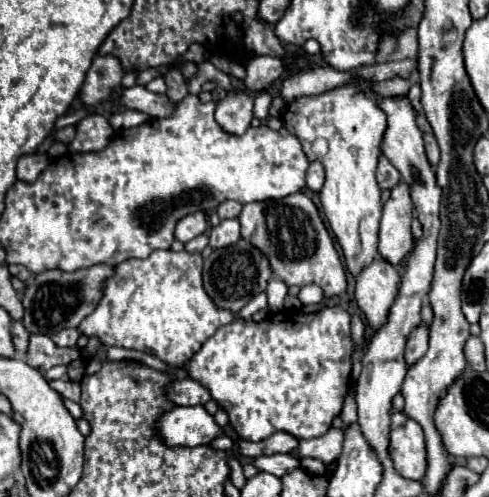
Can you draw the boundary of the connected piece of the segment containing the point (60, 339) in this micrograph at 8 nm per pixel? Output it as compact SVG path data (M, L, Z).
M62 329L58 333L52 335L52 341L58 345L58 347L70 347L70 349L76 349L78 345L78 339L80 339L80 329Z

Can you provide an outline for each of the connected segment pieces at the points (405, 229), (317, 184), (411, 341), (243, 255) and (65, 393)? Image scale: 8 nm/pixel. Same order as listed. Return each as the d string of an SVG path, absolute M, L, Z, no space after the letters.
M398 183L392 189L390 199L384 203L380 219L380 237L378 237L380 257L394 267L398 267L402 259L410 255L414 249L410 221L412 221L410 187L406 183Z
M312 161L306 171L306 187L312 191L320 191L324 185L324 165L320 161Z
M418 323L408 339L406 339L406 363L412 365L416 363L428 349L428 327L424 323Z
M240 239L232 247L214 249L212 255L204 259L204 269L202 269L204 289L208 297L214 301L218 309L228 309L232 313L238 313L250 301L250 297L256 297L258 293L266 291L268 279L272 275L274 273L268 257L264 257L264 253L246 239Z
M58 379L58 381L50 381L50 387L56 389L62 397L80 403L80 383L70 379Z

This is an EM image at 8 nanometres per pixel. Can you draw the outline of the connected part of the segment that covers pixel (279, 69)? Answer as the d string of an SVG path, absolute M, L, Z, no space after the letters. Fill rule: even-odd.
M252 57L246 65L244 87L248 93L266 91L284 73L284 63L276 57Z

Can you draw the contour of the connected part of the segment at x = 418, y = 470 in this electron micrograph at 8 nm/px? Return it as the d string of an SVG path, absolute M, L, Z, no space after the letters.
M414 419L390 431L390 459L394 469L406 479L420 481L426 475L424 431Z

